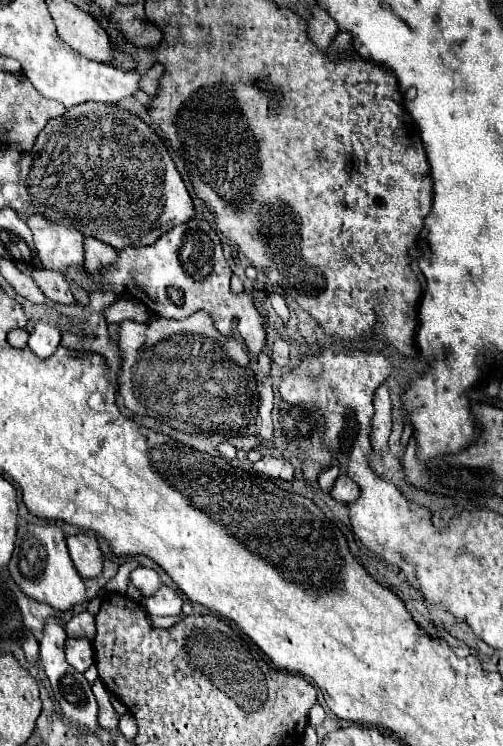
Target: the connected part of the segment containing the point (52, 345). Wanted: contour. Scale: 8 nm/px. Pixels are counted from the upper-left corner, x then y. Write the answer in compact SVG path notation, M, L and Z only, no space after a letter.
M39 322L35 324L31 336L29 336L29 348L39 356L39 358L49 358L61 342L61 332L59 328Z

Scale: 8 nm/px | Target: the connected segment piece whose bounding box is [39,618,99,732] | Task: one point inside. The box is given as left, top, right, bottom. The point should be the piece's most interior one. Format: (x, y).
(73, 694)

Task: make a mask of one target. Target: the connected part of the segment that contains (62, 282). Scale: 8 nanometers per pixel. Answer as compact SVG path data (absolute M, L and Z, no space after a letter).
M39 268L39 270L33 270L31 276L33 276L35 284L41 288L41 292L45 292L45 296L51 302L57 302L57 304L75 304L71 288L69 288L67 280L59 272L51 272L51 270Z

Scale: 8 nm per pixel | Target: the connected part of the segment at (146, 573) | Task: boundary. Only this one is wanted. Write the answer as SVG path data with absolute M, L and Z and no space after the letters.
M135 568L131 572L131 582L133 586L147 598L147 596L153 596L159 588L161 588L161 580L159 580L159 574L151 568Z

